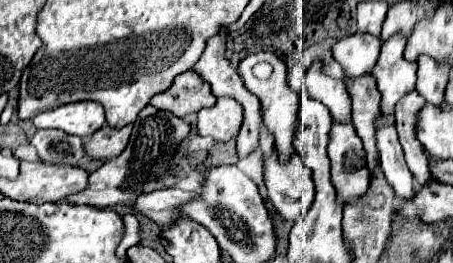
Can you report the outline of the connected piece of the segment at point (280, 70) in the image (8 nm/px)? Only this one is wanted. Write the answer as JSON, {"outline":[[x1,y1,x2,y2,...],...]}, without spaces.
{"outline":[[257,52,257,54,245,56,239,62,237,72,245,82,245,88,249,92,253,92,263,106,263,122,275,138,277,156,281,156,281,160,289,160,289,156,295,154,293,132,297,132,297,108,299,108,301,96,297,92,293,92,289,86,285,60,281,56,277,56,275,52]]}

